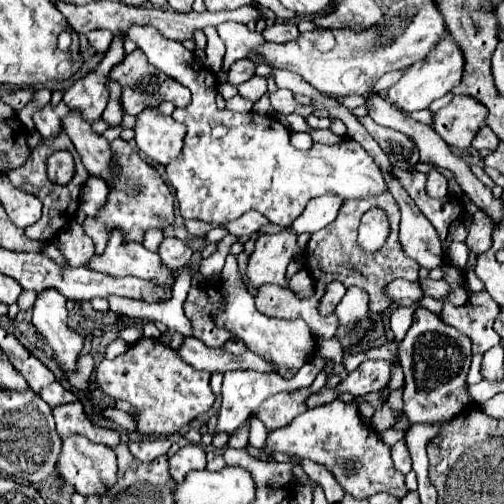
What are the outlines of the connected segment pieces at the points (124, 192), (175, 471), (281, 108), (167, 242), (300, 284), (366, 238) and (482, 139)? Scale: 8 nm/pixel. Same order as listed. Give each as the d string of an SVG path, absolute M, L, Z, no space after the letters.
M116 139L110 143L112 149L112 171L116 173L110 193L106 199L106 205L98 211L94 217L86 217L82 227L86 235L94 241L96 251L102 253L102 249L108 245L110 233L120 231L124 235L124 241L144 241L144 233L148 229L166 229L174 223L174 197L162 177L156 173L154 167L150 167L126 141Z
M186 445L174 457L168 459L168 471L174 481L182 481L188 471L206 467L206 453L200 445Z
M278 89L278 91L270 93L270 101L272 101L274 111L276 113L284 113L284 115L296 113L298 107L300 107L300 103L294 101L294 97L292 97L292 93L288 89Z
M172 237L172 239L164 239L160 243L158 255L160 255L160 259L162 259L162 263L166 267L170 267L172 271L176 271L176 269L182 269L186 263L190 263L192 249L186 243L182 243L180 239Z
M298 271L292 279L290 279L290 289L300 297L300 299L308 299L314 295L314 281L308 275L308 271Z
M370 209L364 213L358 228L358 244L367 252L375 252L384 245L388 235L388 219L380 209Z
M482 125L478 135L472 139L472 147L476 151L480 151L480 149L496 149L498 147L498 137L494 135L494 131L490 127Z

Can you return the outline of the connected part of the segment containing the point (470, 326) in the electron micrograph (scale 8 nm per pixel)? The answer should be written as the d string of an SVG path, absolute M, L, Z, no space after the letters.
M442 263L440 267L446 271L446 277L444 277L444 279L452 285L452 293L442 301L442 303L444 303L442 321L444 321L444 323L450 323L452 327L456 327L458 331L462 331L464 335L468 335L468 337L472 339L472 351L474 351L474 355L476 355L476 353L486 353L492 345L500 343L498 333L492 329L492 323L494 323L496 315L500 313L498 305L494 303L494 299L492 299L486 291L482 291L482 293L472 293L472 291L468 289L466 279L462 279L458 267L452 267L452 265L448 265L448 263Z

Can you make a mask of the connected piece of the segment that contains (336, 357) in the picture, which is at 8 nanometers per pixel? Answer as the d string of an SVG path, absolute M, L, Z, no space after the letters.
M331 338L318 343L317 352L324 358L333 359L335 367L332 371L333 374L339 374L344 371L344 366L340 364L343 360L343 348L340 342Z

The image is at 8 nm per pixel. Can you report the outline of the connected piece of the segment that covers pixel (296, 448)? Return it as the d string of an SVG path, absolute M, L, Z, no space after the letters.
M336 399L328 405L308 409L306 413L298 415L288 427L272 431L268 435L266 449L298 455L326 467L342 485L344 493L354 495L354 499L366 499L376 493L390 493L396 499L402 499L408 493L404 475L394 469L390 445L380 439L374 427L366 425L360 419L356 403L346 405L344 401Z

